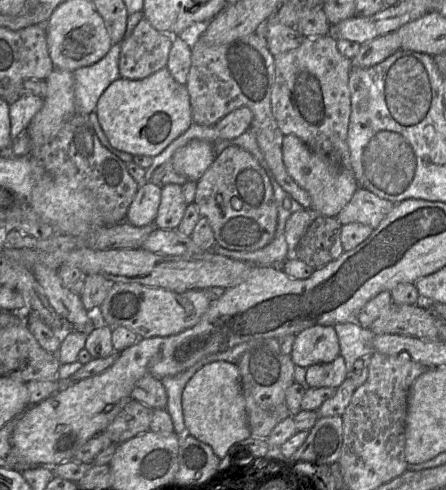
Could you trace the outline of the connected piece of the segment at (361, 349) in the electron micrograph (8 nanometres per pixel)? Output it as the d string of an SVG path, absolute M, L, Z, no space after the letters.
M355 321L339 323L334 328L339 340L340 356L344 358L349 376L357 359L369 358L374 353L375 334Z

